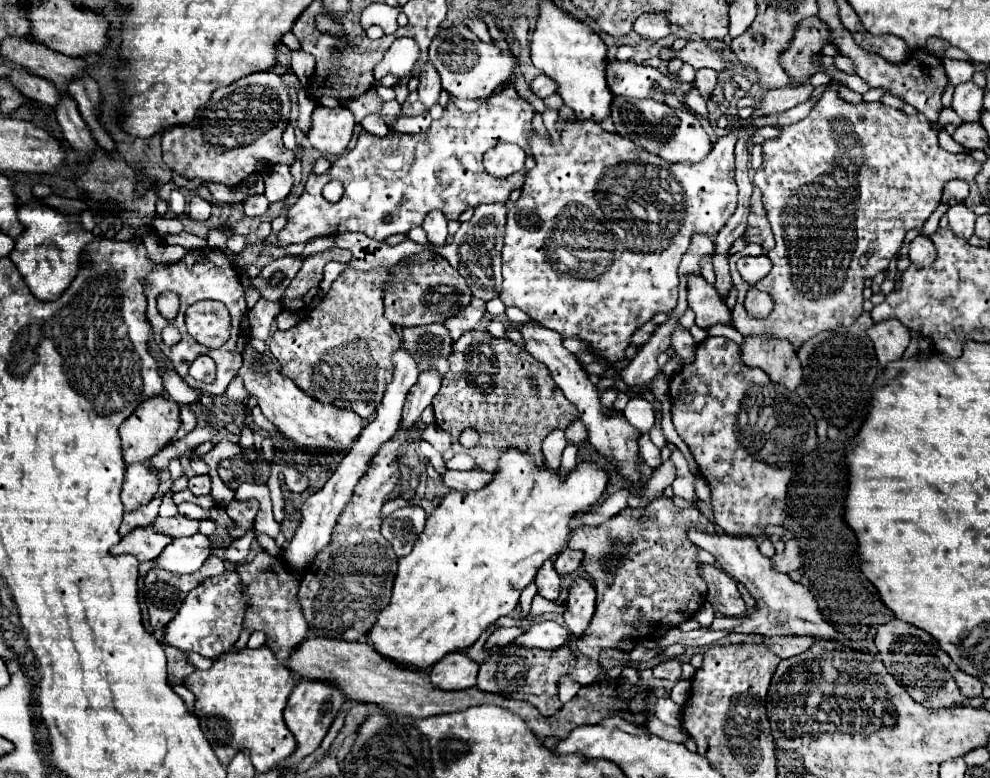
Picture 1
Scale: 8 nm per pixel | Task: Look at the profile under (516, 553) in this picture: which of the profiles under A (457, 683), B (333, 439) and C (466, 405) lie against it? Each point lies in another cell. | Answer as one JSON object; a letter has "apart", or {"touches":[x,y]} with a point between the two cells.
{"A":{"touches":[446,655]},"B":"apart","C":{"touches":[526,452]}}

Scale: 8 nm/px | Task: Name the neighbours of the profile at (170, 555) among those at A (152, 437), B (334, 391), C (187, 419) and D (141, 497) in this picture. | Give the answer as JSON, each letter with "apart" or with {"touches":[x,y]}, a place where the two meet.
{"A":"apart","B":"apart","C":"apart","D":"apart"}

